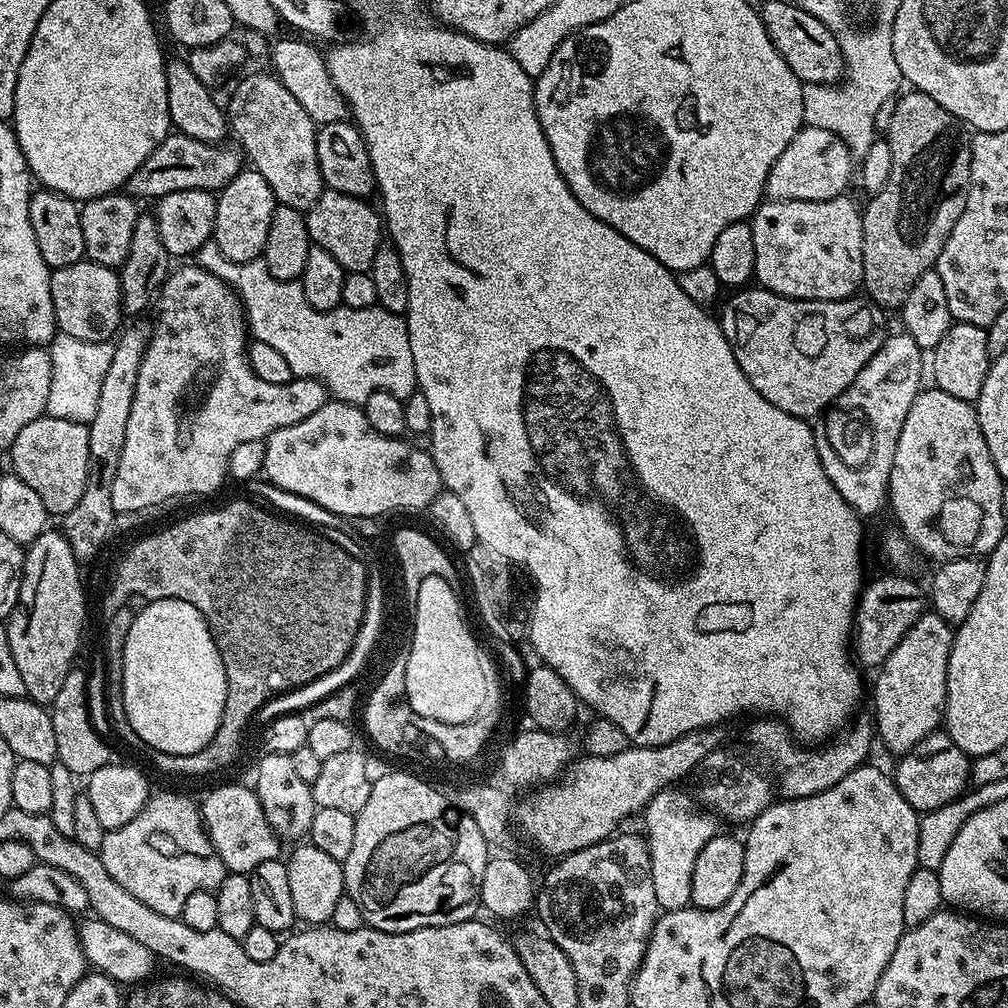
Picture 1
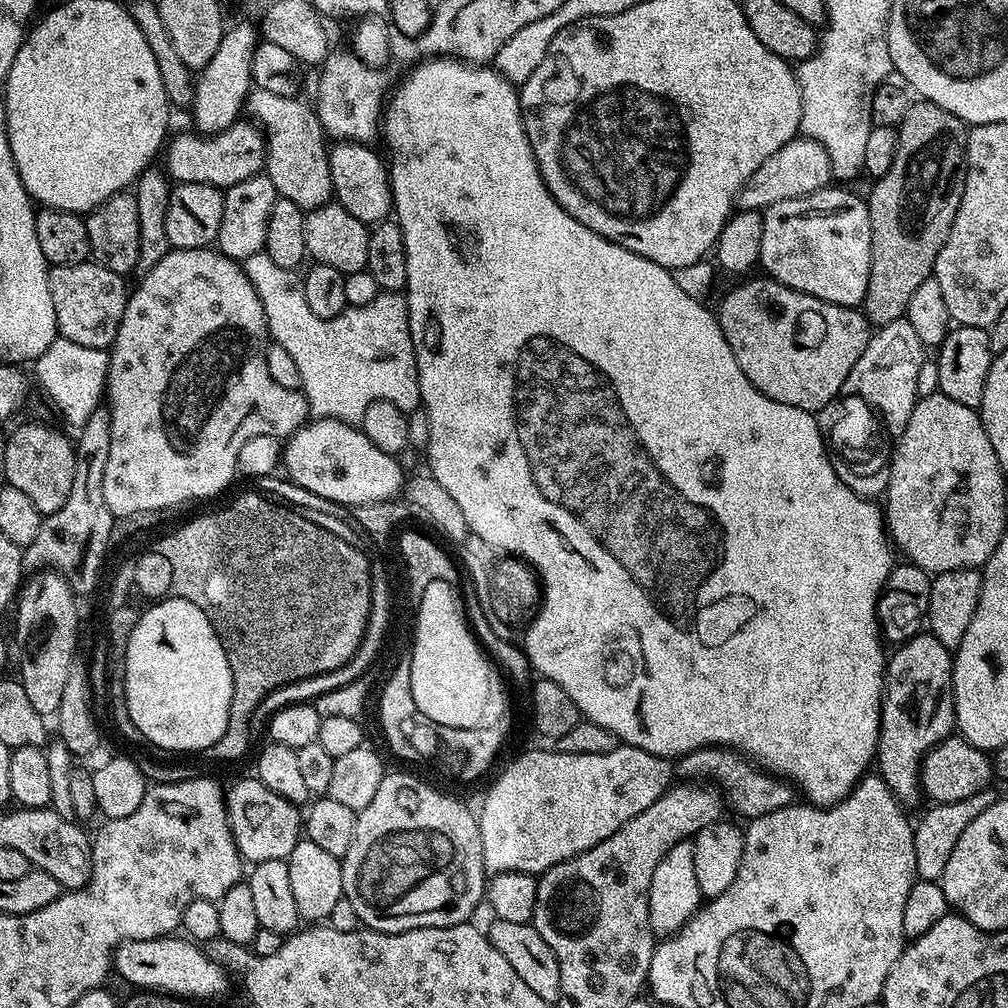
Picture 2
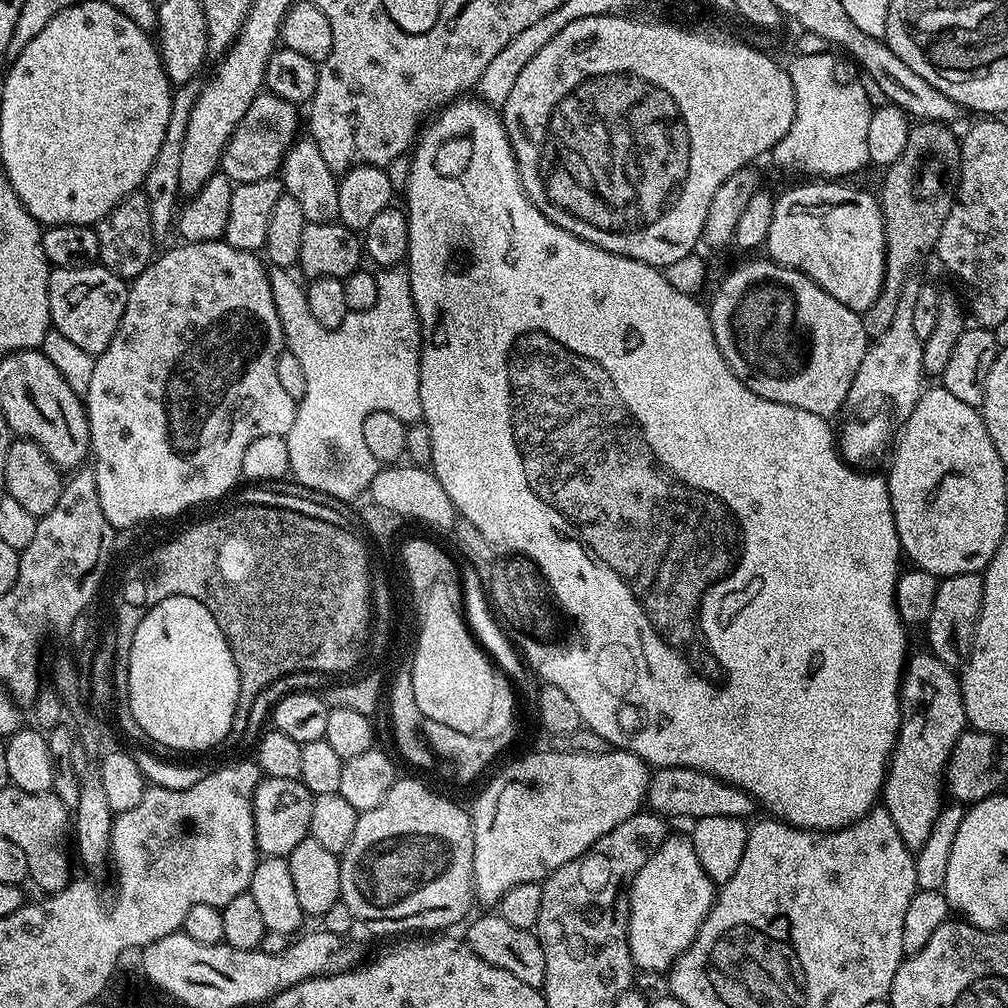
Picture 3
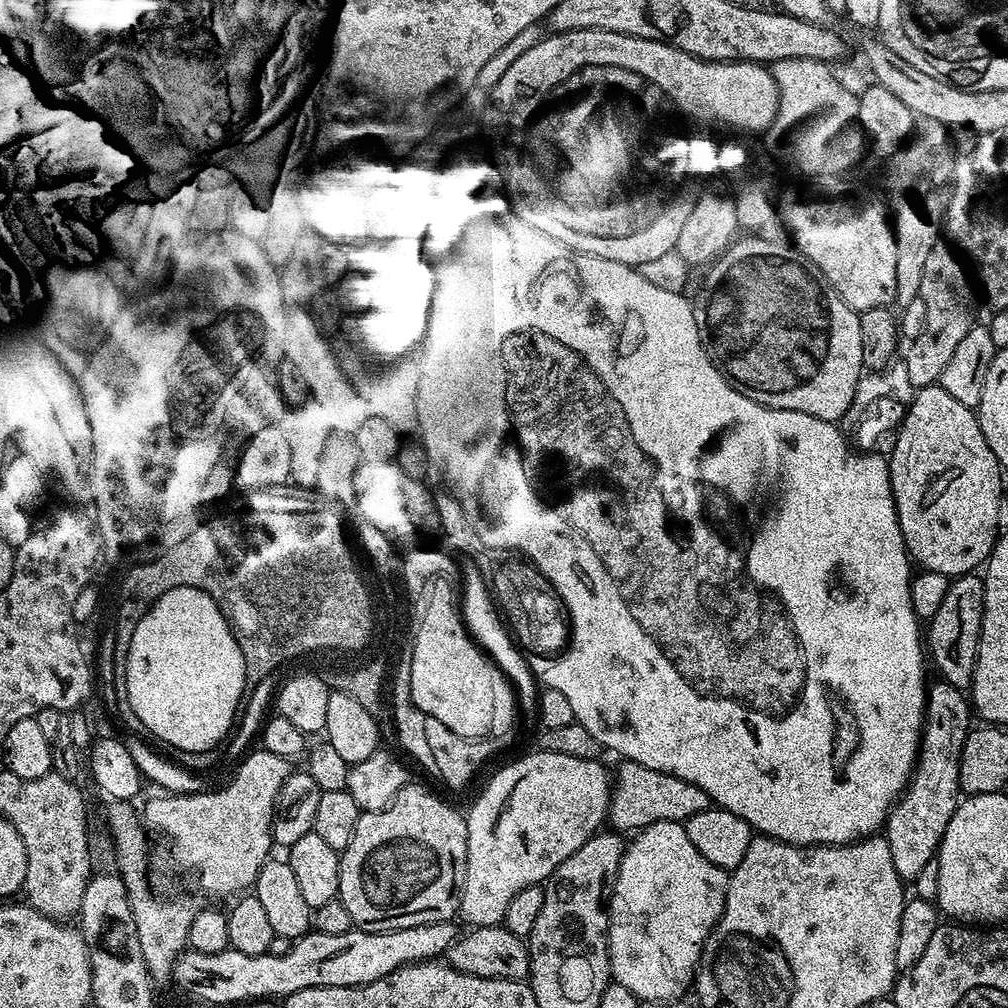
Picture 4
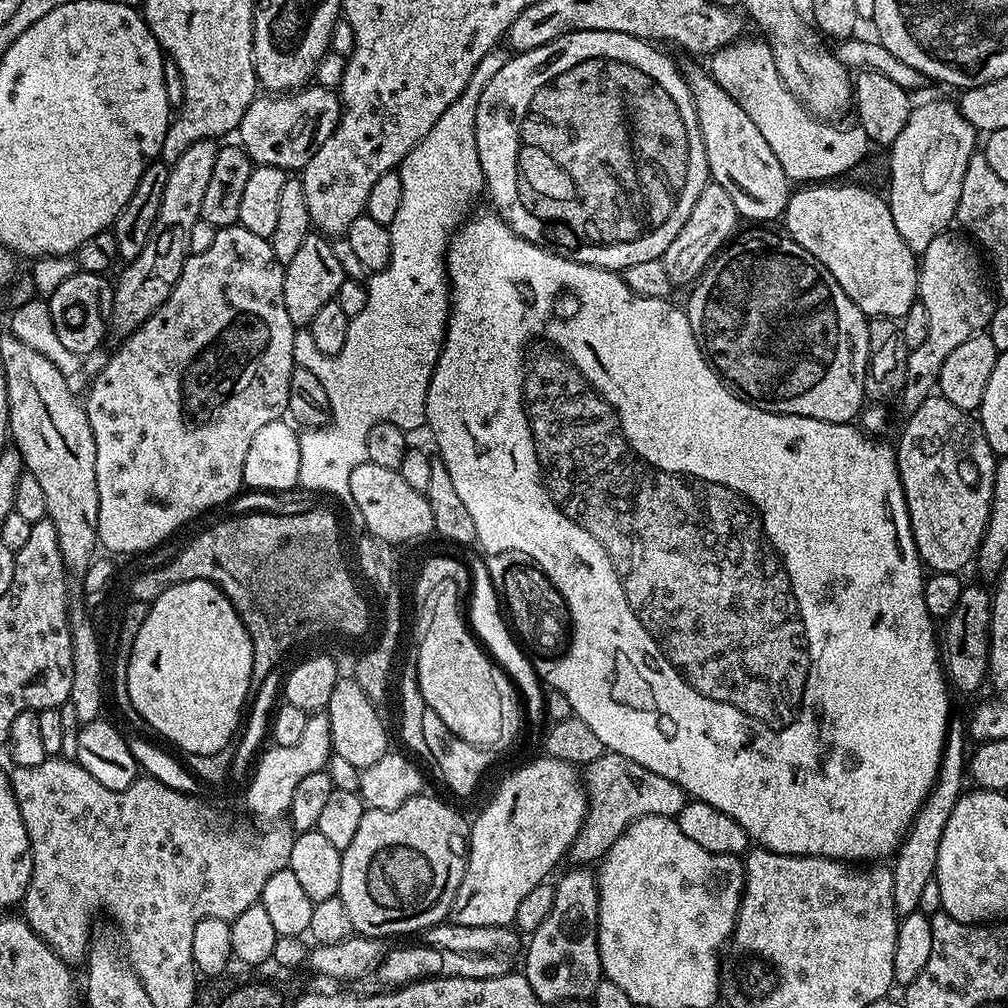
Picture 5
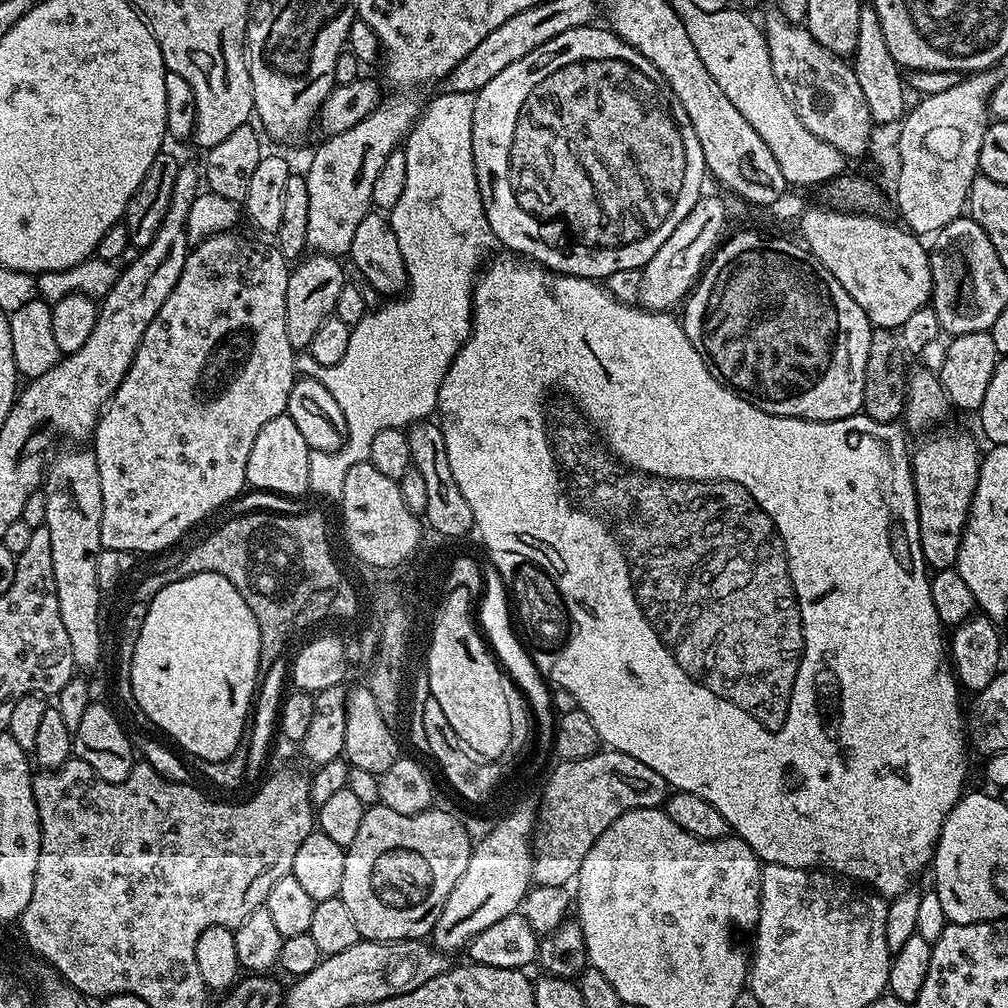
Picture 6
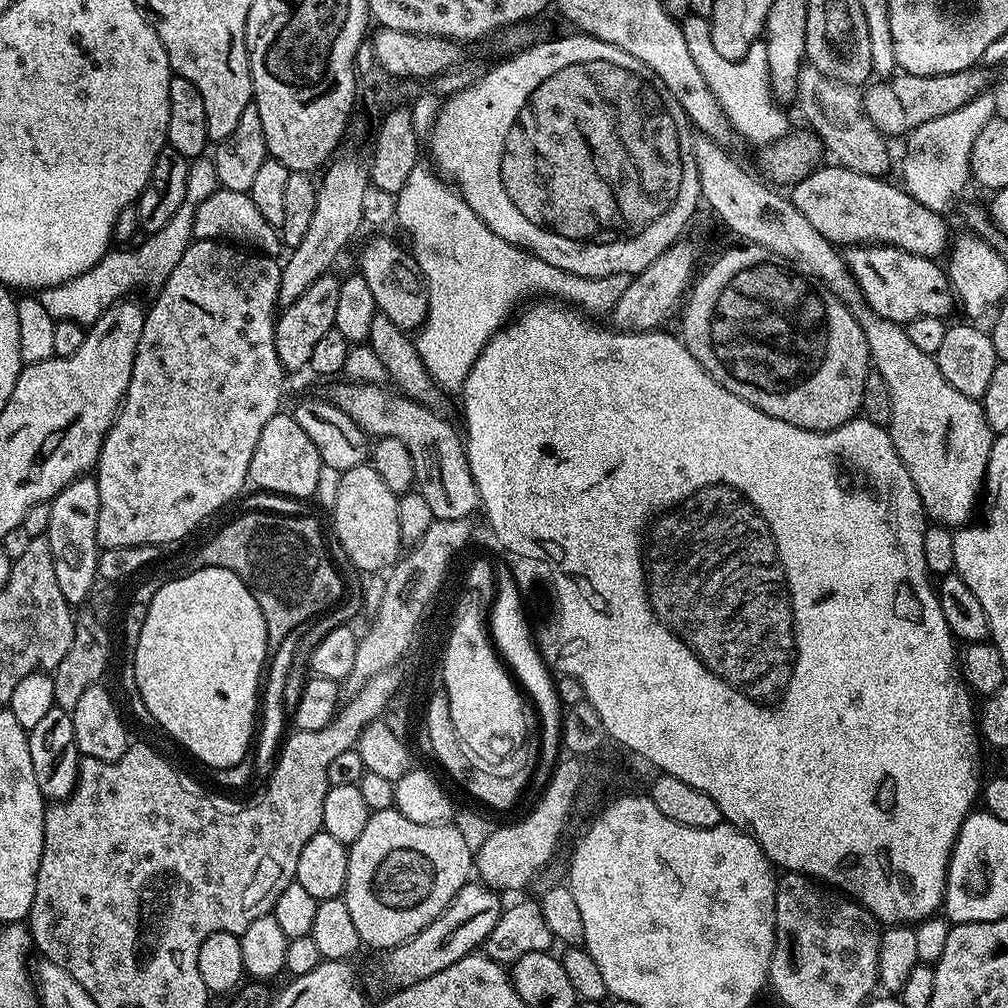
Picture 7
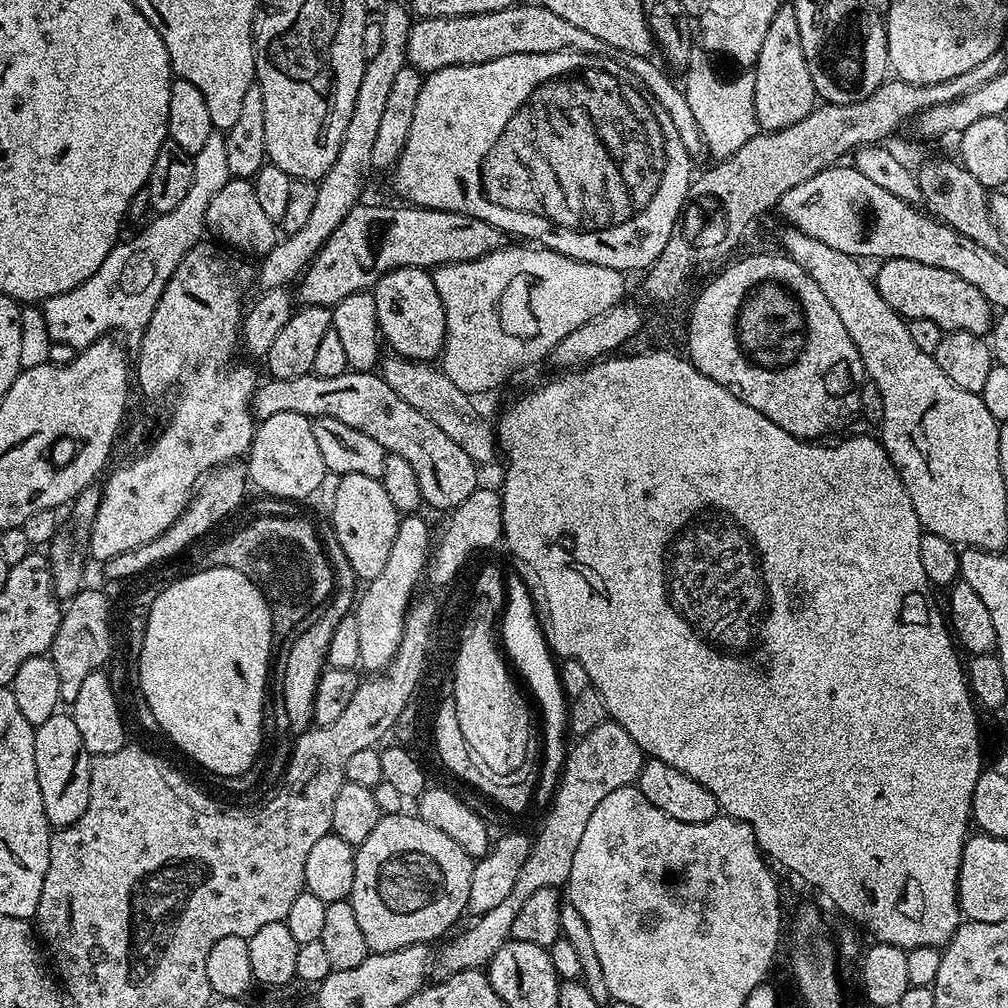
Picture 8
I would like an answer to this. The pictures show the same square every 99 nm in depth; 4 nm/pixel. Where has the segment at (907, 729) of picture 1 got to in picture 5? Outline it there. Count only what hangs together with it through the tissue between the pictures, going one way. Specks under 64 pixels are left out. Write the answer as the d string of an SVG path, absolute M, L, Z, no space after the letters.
M949 723L948 736L944 739L944 753L940 759L940 769L936 775L936 784L930 790L926 802L912 819L912 825L908 827L908 833L904 835L899 848L894 853L894 859L891 861L892 881L894 882L894 906L896 907L897 917L908 916L911 912L919 909L922 902L922 889L926 887L926 882L934 879L936 874L936 863L938 862L938 846L942 846L942 830L946 830L946 822L950 818L950 810L960 800L966 785L966 752L964 756L964 736L966 740L966 728L963 723Z

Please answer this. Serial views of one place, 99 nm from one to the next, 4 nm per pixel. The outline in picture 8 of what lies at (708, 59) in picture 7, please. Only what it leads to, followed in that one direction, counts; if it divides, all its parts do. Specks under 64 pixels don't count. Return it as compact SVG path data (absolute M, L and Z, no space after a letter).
M694 50L690 54L687 69L683 73L682 89L691 113L698 122L705 149L709 153L713 152L716 158L725 158L734 154L740 146L745 146L758 132L754 114L754 82L748 74L737 80L723 80L716 76L708 59L709 53L704 50Z

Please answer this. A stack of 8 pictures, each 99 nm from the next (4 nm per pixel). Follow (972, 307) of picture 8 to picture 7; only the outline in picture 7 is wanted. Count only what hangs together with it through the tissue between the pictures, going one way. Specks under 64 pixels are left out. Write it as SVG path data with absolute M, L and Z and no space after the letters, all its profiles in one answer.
M858 244L849 247L843 253L843 257L848 264L848 269L852 271L852 277L856 279L857 286L860 287L865 304L871 308L872 312L882 318L907 326L914 318L922 318L923 316L951 317L952 302L954 306L952 286L948 280L947 272L935 259L910 254L892 244Z

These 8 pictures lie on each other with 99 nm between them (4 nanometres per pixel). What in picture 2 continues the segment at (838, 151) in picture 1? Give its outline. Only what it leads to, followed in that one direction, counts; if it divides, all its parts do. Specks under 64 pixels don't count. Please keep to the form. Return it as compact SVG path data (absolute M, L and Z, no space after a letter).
M797 138L786 142L782 150L774 150L754 174L744 183L736 196L735 207L740 210L763 210L774 202L782 202L790 198L802 198L819 188L829 187L833 179L832 163L826 150L817 140Z

